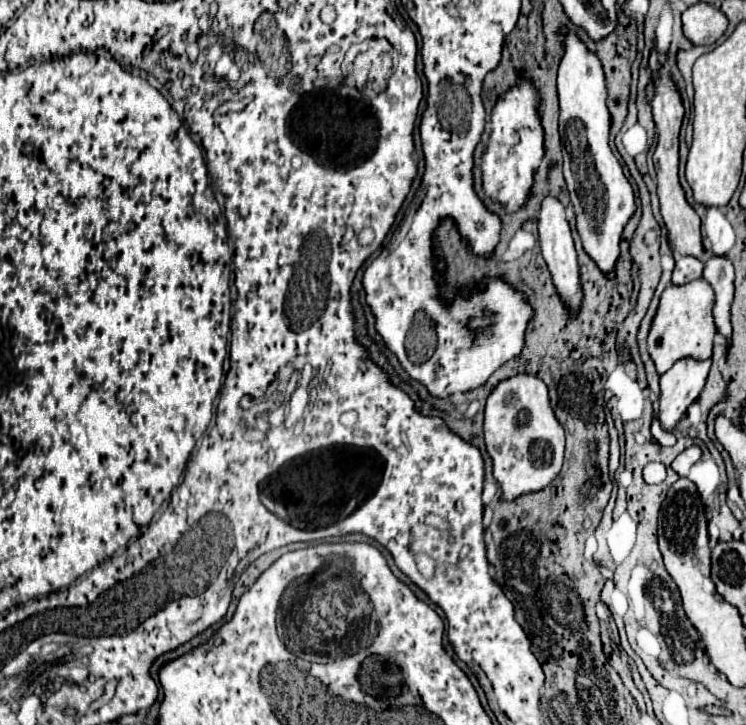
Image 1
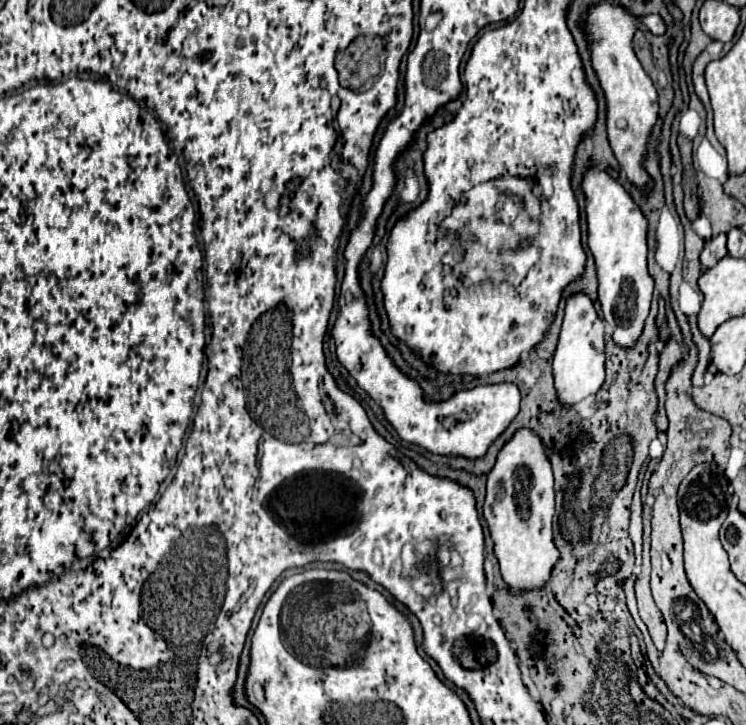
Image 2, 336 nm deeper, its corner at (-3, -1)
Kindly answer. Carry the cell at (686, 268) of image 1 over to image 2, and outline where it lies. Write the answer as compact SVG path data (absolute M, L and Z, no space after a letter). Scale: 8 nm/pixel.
M719 233L717 237L713 237L713 239L709 239L709 241L705 243L705 249L703 249L703 253L701 253L701 265L703 265L705 269L715 267L719 259L727 257L727 253L729 253L729 251L727 251L727 235L725 235L725 233Z

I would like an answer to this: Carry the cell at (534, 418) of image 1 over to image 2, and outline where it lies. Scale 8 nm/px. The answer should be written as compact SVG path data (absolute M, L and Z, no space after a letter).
M519 429L511 441L499 451L497 463L487 475L487 497L483 505L483 517L487 521L491 539L495 543L495 557L501 567L503 581L509 591L537 591L537 587L545 587L551 579L551 571L559 559L559 551L553 543L553 513L555 513L555 491L553 491L553 471L551 463L545 455L541 439L531 429Z

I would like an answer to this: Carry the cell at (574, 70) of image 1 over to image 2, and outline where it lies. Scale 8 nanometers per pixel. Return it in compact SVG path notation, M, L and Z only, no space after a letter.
M591 169L583 179L583 191L587 195L587 243L597 265L599 303L605 323L613 341L623 349L631 349L643 333L655 287L647 269L647 219L631 195L605 171Z

